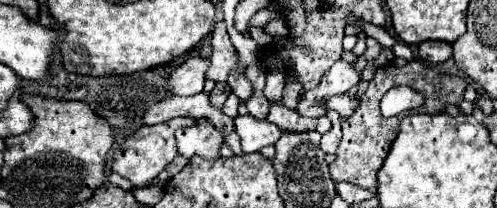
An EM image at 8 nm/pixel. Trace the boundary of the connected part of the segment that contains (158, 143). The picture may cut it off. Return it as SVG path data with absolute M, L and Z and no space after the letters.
M179 117L179 119L171 119L167 123L159 123L153 127L141 127L139 131L131 133L113 153L113 173L119 173L121 177L129 179L133 185L143 187L149 181L153 181L177 155L177 143L175 143L175 131L179 127L191 127L195 125L197 119L193 117Z

